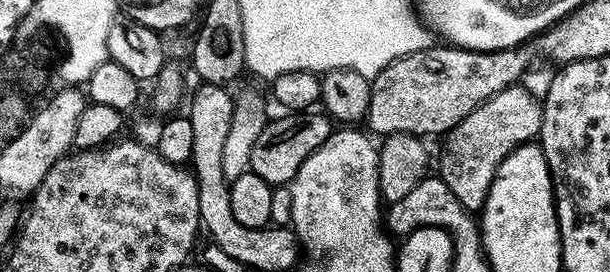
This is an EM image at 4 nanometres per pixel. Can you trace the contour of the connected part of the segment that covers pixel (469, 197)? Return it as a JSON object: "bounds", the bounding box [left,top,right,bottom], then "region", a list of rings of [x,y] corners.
{"bounds":[438,85,542,212],"region":[[[516,85],[497,93],[489,101],[477,105],[477,109],[473,109],[473,113],[469,113],[469,117],[462,119],[452,131],[442,136],[443,152],[439,155],[438,178],[443,179],[445,185],[449,185],[449,189],[453,189],[453,197],[457,197],[457,201],[461,201],[461,205],[466,211],[478,212],[482,208],[489,185],[493,181],[501,161],[514,147],[532,142],[538,136],[542,120],[542,102],[535,99],[533,93],[526,91],[522,85]]]}

